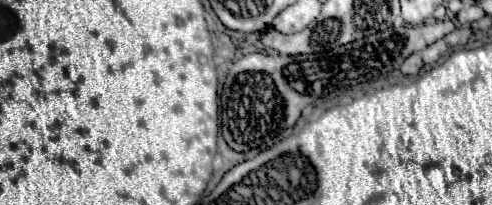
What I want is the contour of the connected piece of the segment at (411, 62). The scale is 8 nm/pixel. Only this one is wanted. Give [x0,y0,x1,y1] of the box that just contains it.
[401,53,423,75]

